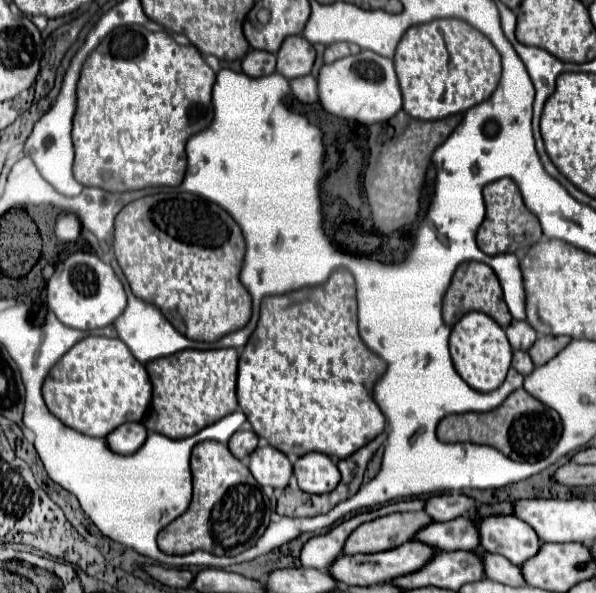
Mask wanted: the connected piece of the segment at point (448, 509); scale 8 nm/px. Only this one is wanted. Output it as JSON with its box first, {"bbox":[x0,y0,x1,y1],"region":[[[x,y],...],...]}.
{"bbox":[425,494,477,522],"region":[[[441,494],[441,496],[431,496],[427,500],[425,512],[435,520],[435,522],[447,522],[459,516],[465,516],[477,508],[475,500],[465,496],[465,494]]]}

